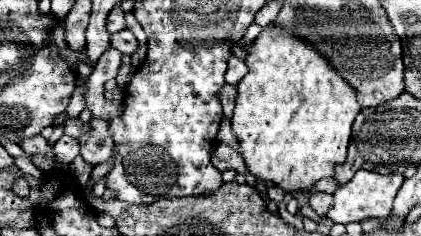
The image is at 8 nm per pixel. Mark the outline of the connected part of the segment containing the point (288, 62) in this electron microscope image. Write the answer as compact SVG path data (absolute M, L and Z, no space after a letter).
M275 24L265 26L263 32L245 46L245 50L245 64L249 72L237 86L231 126L239 138L239 146L243 150L249 172L261 180L275 182L277 186L285 188L285 192L307 190L317 180L333 176L333 166L343 164L347 156L351 126L361 110L355 88L343 80L341 72L315 48L313 42L291 36L287 30L281 30Z

